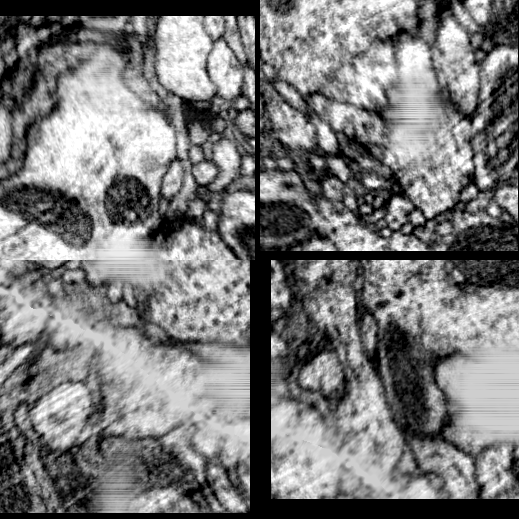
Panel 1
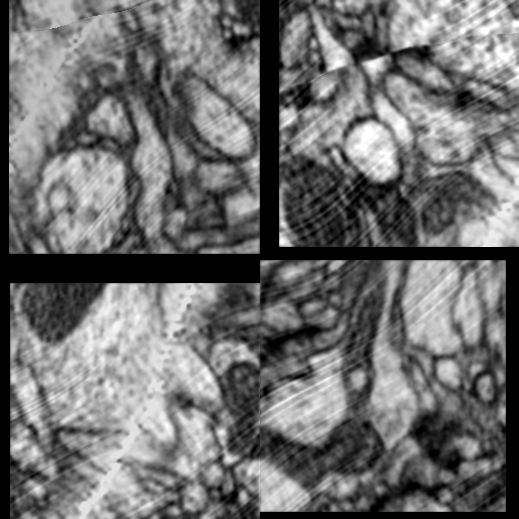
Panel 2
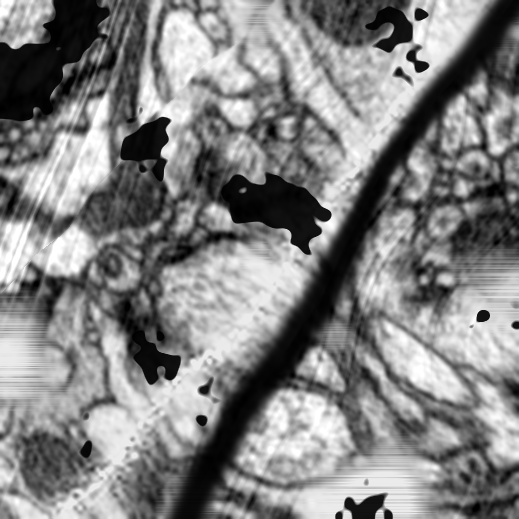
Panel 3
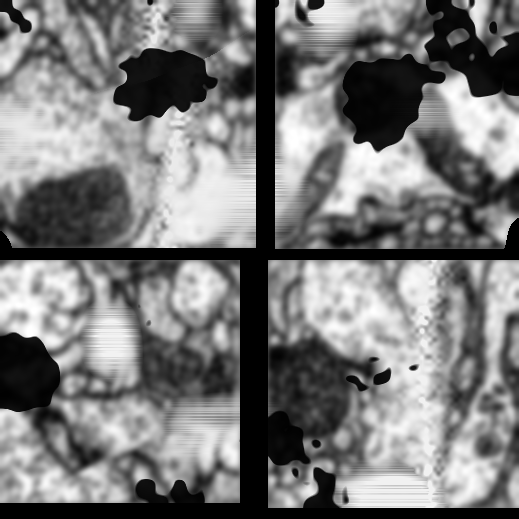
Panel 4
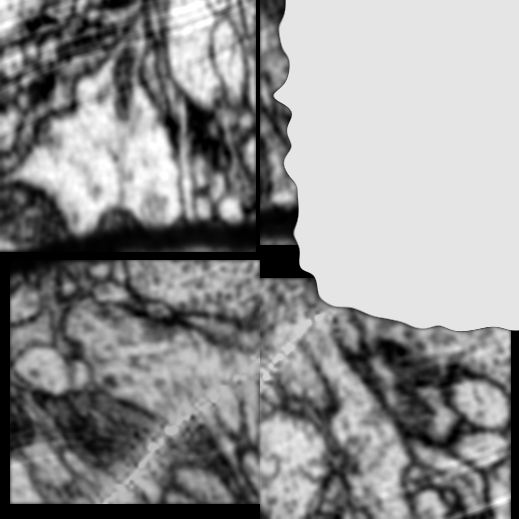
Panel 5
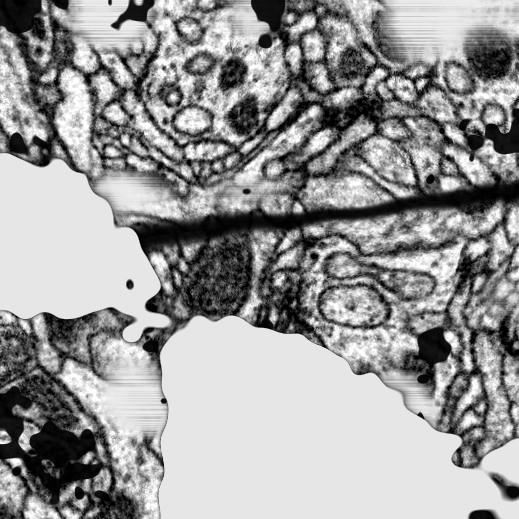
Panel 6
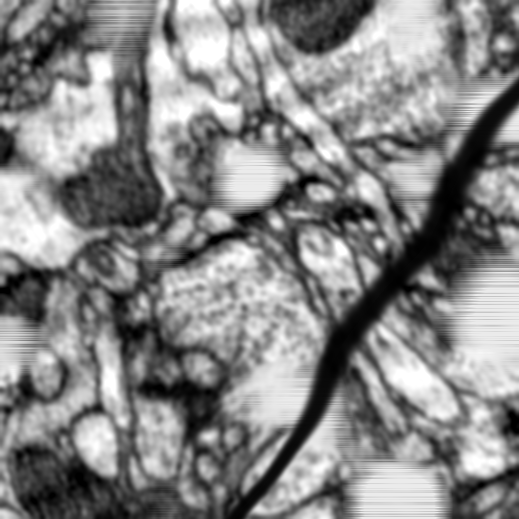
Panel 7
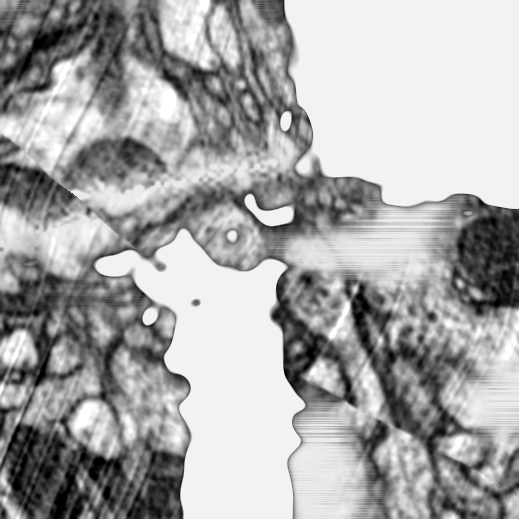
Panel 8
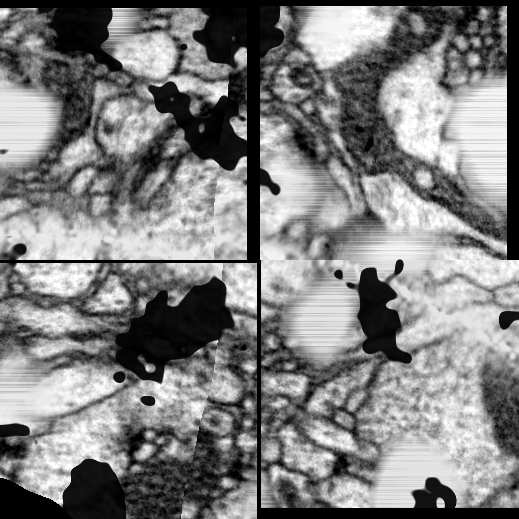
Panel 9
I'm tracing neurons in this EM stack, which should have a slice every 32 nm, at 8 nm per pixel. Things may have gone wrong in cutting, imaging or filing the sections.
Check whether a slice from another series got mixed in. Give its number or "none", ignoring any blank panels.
6

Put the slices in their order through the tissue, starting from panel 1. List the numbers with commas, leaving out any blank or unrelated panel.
1, 5, 8, 4, 2, 9, 3, 7

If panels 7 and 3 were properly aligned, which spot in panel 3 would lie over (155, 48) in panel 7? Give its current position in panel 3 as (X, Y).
(144, 82)

